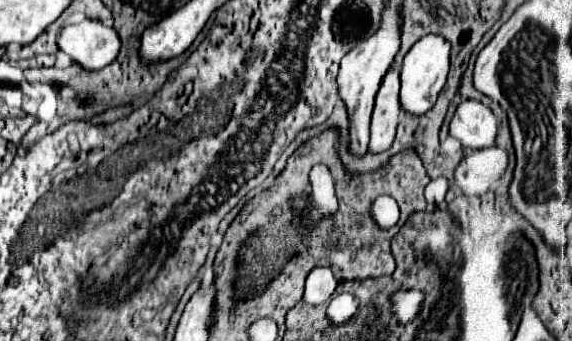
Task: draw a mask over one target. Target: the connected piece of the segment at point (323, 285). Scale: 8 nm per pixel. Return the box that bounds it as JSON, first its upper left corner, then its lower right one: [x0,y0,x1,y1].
[304,267,336,305]

